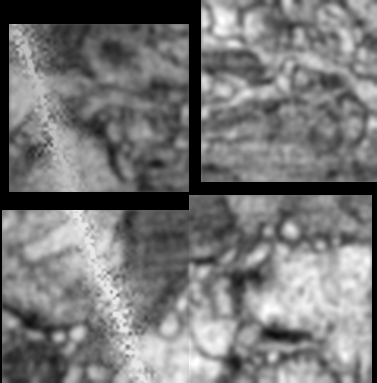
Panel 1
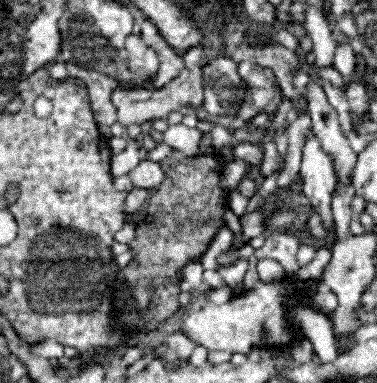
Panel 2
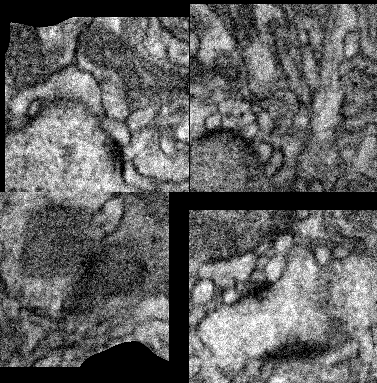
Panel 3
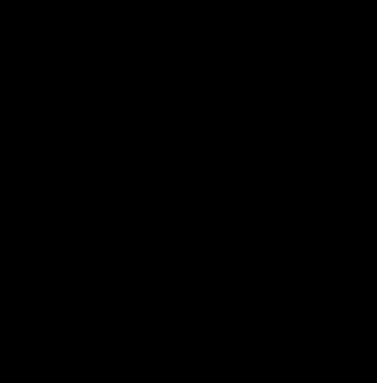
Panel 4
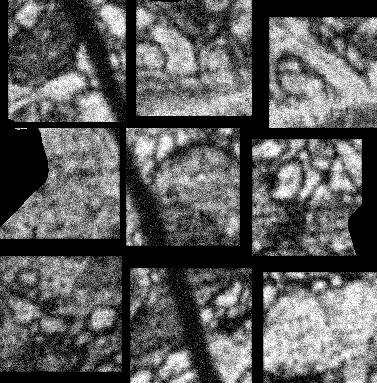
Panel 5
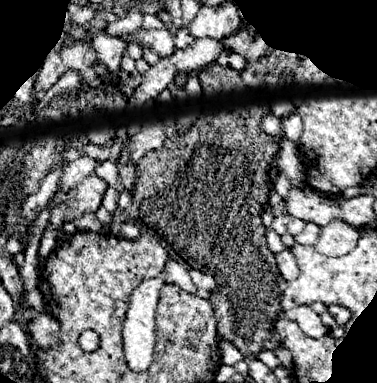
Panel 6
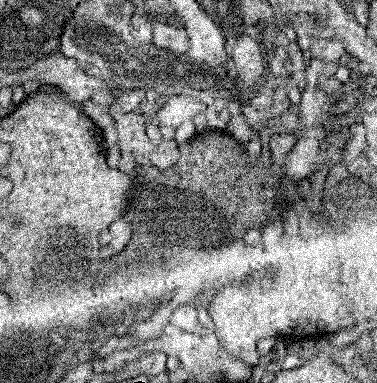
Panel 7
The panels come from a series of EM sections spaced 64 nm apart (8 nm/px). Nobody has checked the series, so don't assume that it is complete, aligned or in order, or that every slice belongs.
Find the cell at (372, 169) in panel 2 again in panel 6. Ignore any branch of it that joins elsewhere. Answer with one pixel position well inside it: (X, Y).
(217, 22)

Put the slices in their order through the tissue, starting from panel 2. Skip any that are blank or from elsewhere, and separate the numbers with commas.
2, 3, 7, 5, 1, 6

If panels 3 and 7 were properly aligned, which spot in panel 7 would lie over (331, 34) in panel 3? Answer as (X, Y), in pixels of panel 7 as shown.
(319, 33)

